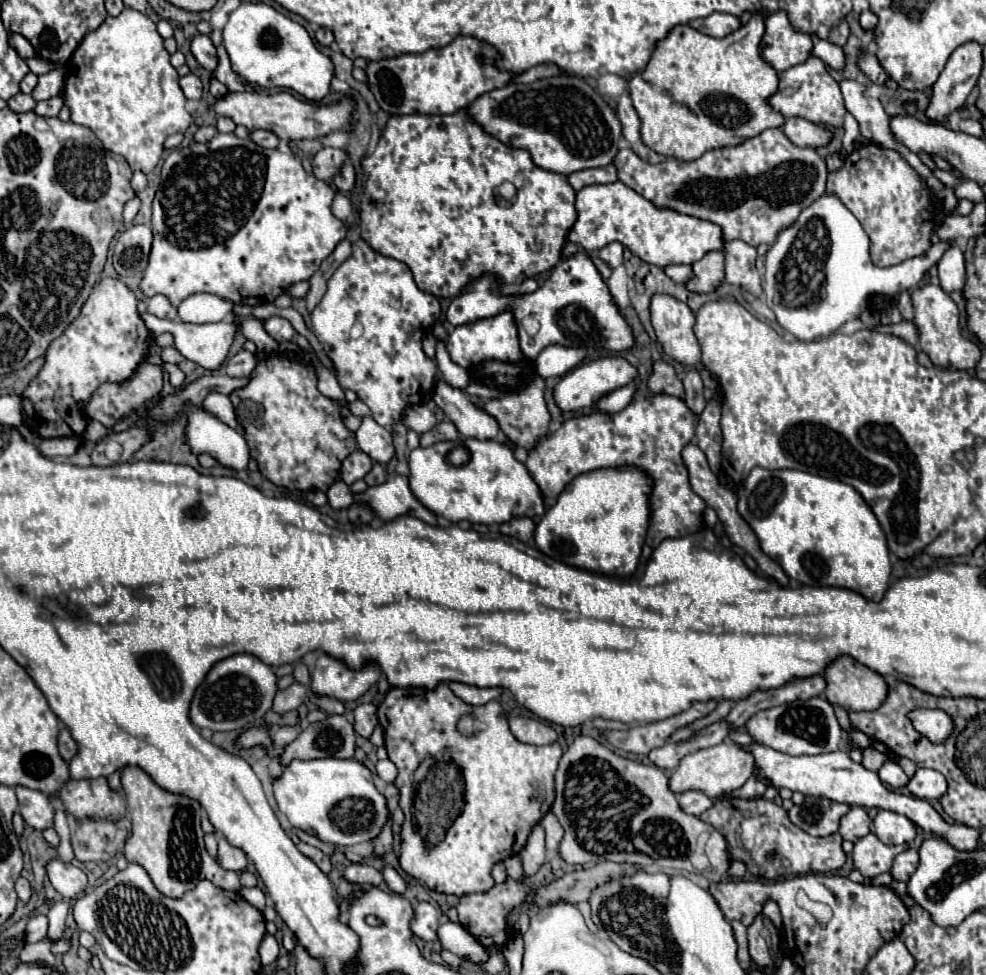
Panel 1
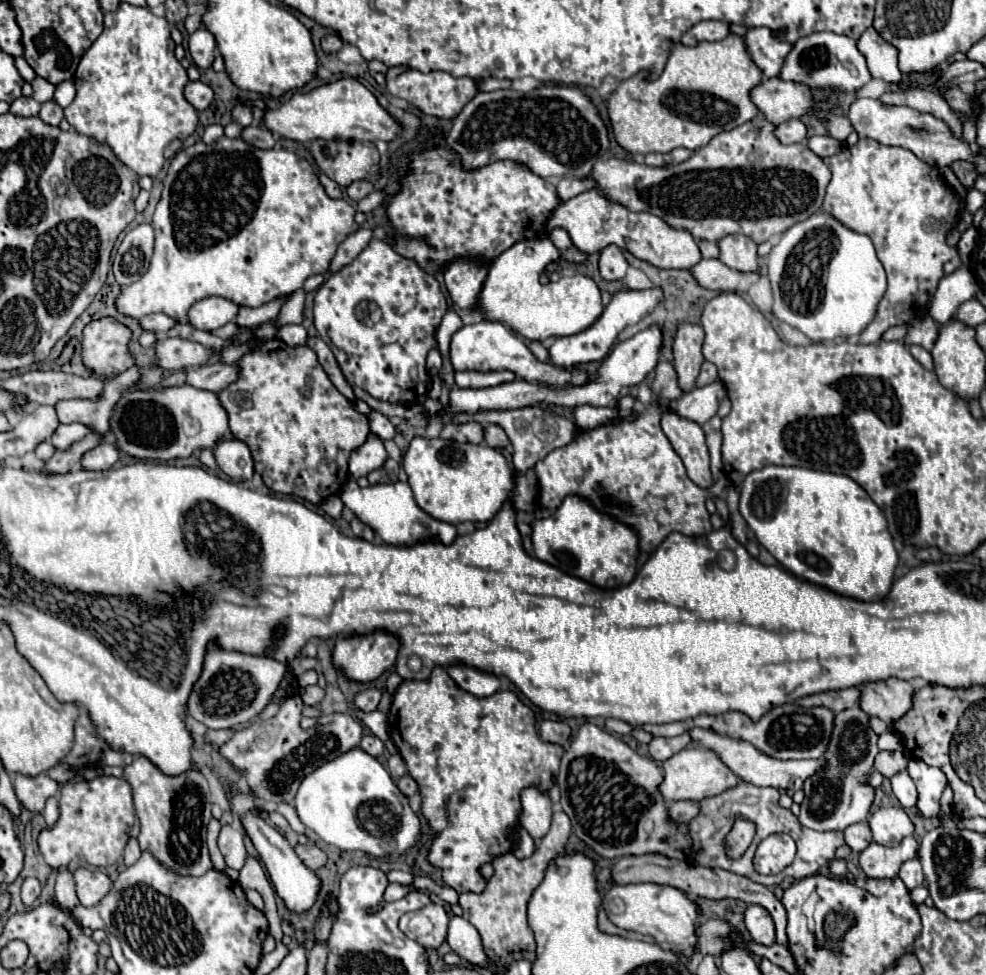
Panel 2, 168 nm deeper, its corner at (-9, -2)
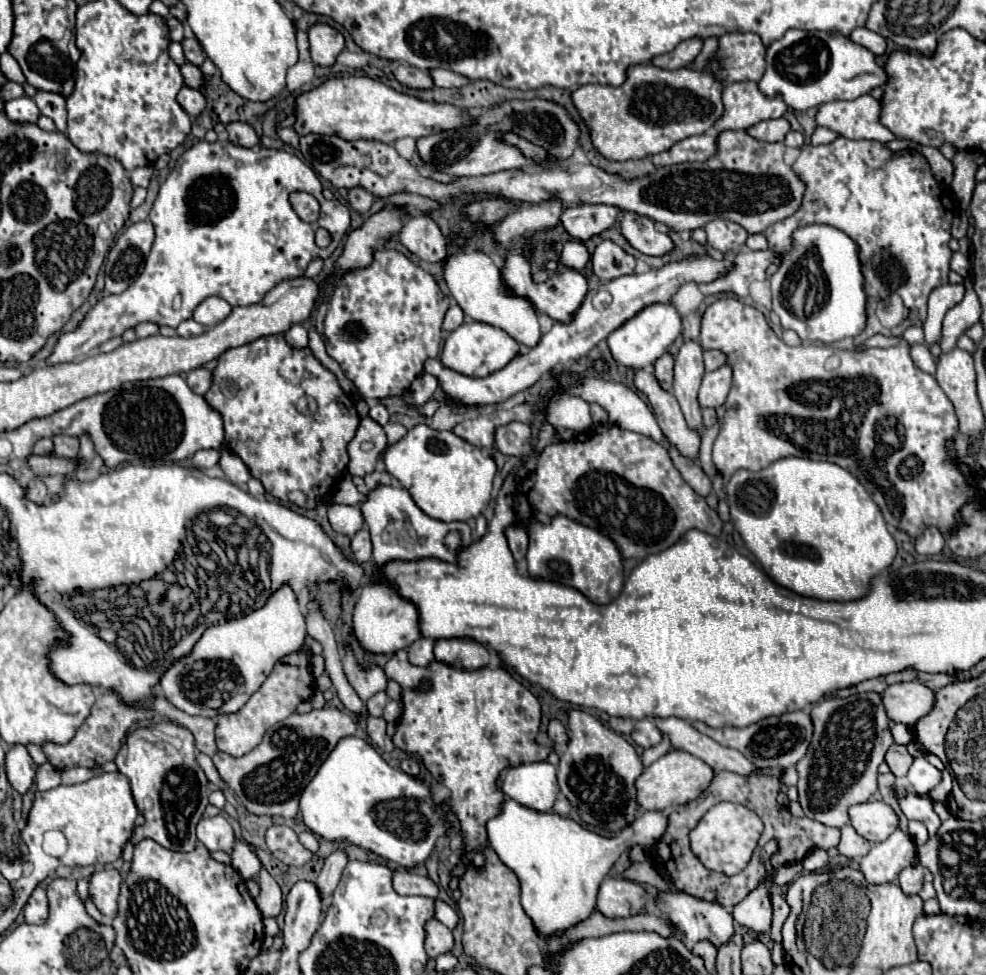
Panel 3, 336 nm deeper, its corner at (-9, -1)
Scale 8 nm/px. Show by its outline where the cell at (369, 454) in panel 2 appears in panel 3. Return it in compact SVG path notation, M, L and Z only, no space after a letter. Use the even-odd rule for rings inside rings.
M370 416L360 418L360 426L356 430L356 436L350 440L347 452L350 454L350 464L347 471L352 476L366 476L374 470L380 454L386 448L386 432L384 428L374 422Z

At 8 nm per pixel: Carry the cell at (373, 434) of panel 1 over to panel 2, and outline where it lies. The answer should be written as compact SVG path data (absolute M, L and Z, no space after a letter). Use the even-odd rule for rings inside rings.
M372 411L372 413L368 415L368 419L370 419L370 433L372 433L372 435L380 437L382 441L394 439L396 429L394 429L394 425L390 423L390 419L388 419L386 415L382 415L382 413L378 413L378 411Z

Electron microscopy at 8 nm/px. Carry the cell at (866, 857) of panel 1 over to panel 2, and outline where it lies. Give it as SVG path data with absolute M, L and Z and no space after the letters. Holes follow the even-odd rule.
M906 837L898 847L870 843L860 853L860 867L872 879L888 879L896 877L900 865L914 857L918 857L918 843L914 837Z

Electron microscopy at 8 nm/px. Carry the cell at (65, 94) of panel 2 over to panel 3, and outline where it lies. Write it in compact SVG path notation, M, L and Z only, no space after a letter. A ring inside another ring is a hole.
M38 92L34 98L36 106L40 108L40 112L48 118L54 120L56 130L66 132L67 128L67 112L66 112L66 98L58 96L54 92Z

